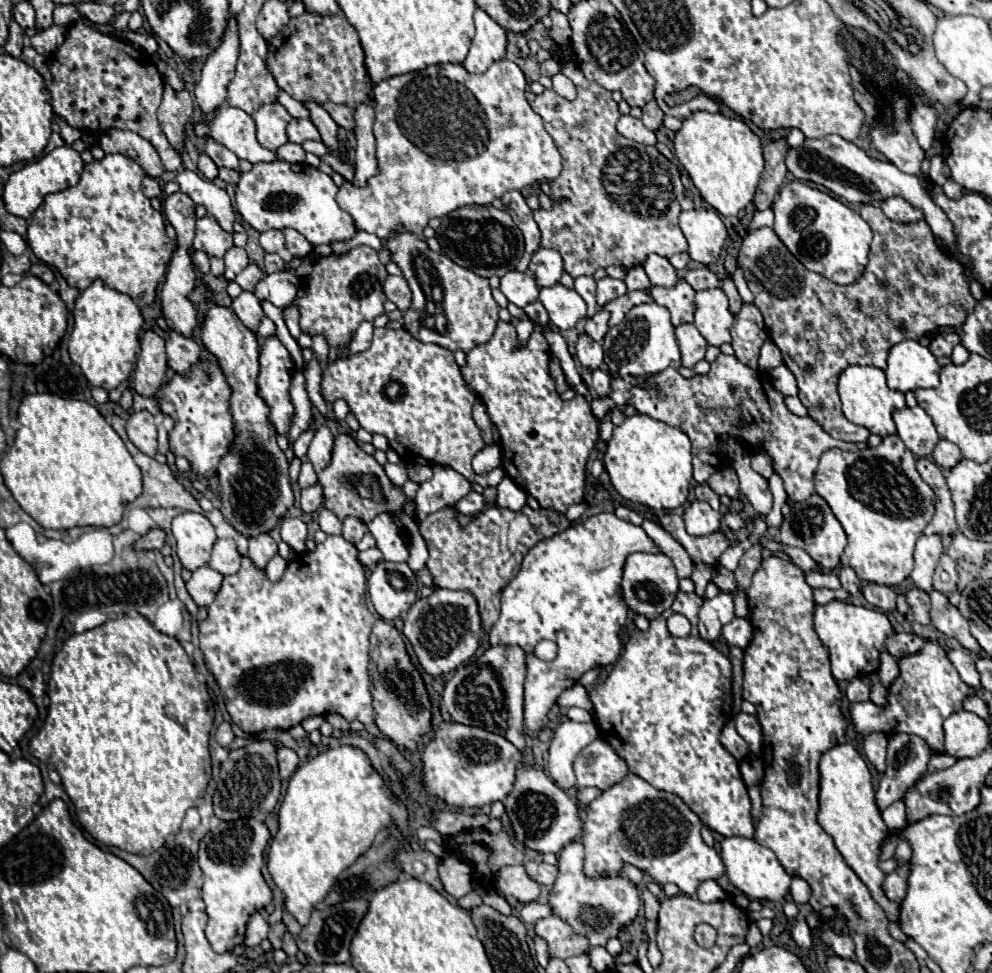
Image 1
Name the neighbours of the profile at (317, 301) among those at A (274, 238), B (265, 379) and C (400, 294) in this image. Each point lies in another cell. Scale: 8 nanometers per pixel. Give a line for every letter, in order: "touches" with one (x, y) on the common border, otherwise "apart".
A: apart
B: apart
C: touches (383, 288)

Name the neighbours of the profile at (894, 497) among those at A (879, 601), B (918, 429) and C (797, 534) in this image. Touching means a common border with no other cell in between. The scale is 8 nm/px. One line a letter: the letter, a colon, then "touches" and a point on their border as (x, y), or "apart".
A: touches (879, 583)
B: touches (906, 445)
C: touches (839, 523)

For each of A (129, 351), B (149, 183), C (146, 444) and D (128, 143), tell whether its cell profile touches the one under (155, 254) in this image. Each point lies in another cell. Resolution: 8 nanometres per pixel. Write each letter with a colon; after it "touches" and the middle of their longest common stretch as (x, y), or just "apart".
A: touches (113, 289)
B: touches (142, 189)
C: apart
D: touches (131, 159)

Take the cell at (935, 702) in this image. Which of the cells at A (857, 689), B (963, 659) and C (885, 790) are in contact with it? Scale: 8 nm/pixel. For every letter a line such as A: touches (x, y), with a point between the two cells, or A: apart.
A: touches (860, 701)
B: touches (956, 670)
C: touches (915, 735)

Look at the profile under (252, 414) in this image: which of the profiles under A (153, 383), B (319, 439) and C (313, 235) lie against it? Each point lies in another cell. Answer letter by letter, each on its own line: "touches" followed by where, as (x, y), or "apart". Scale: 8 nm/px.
A: apart
B: apart
C: apart

